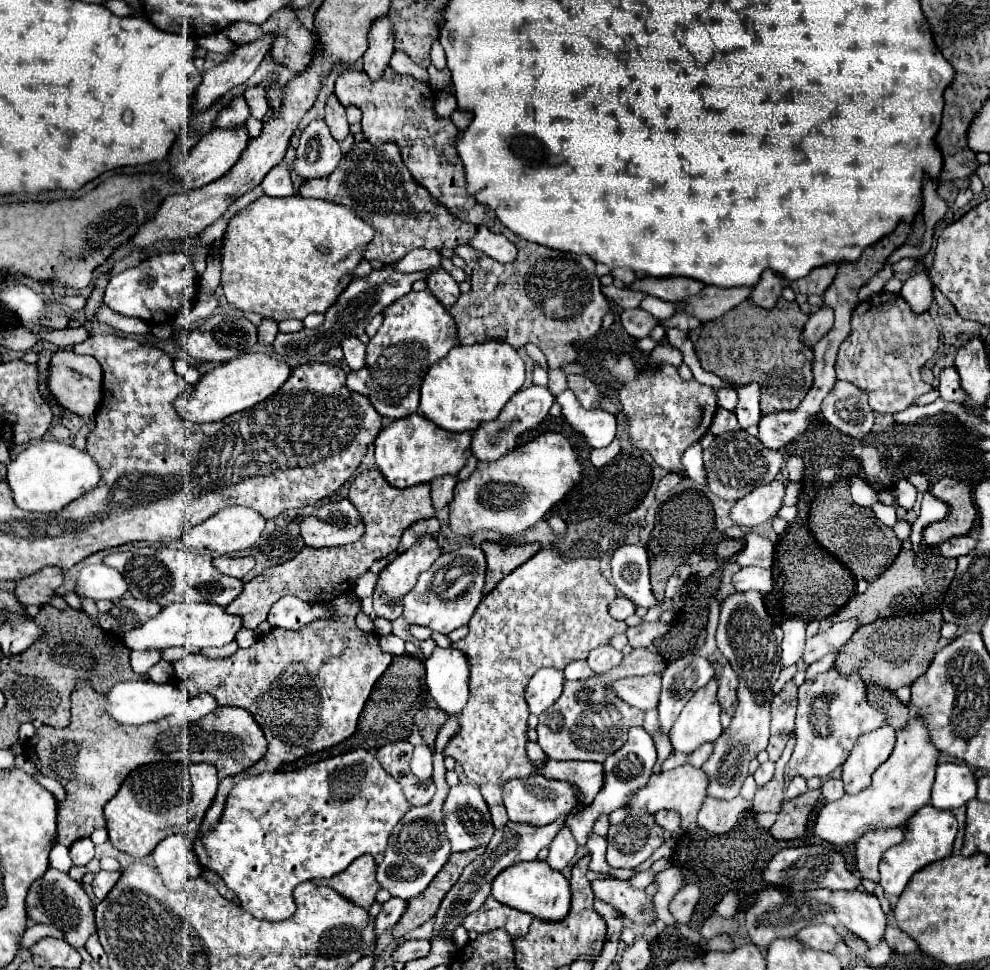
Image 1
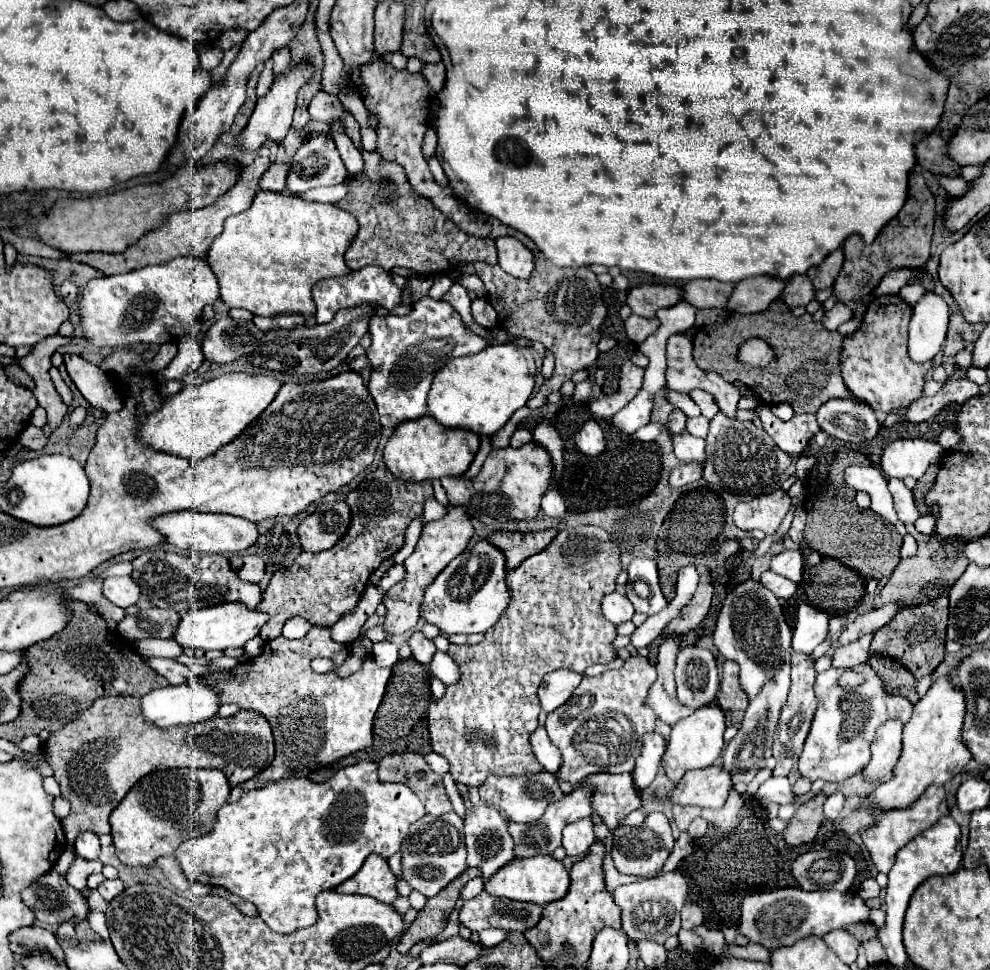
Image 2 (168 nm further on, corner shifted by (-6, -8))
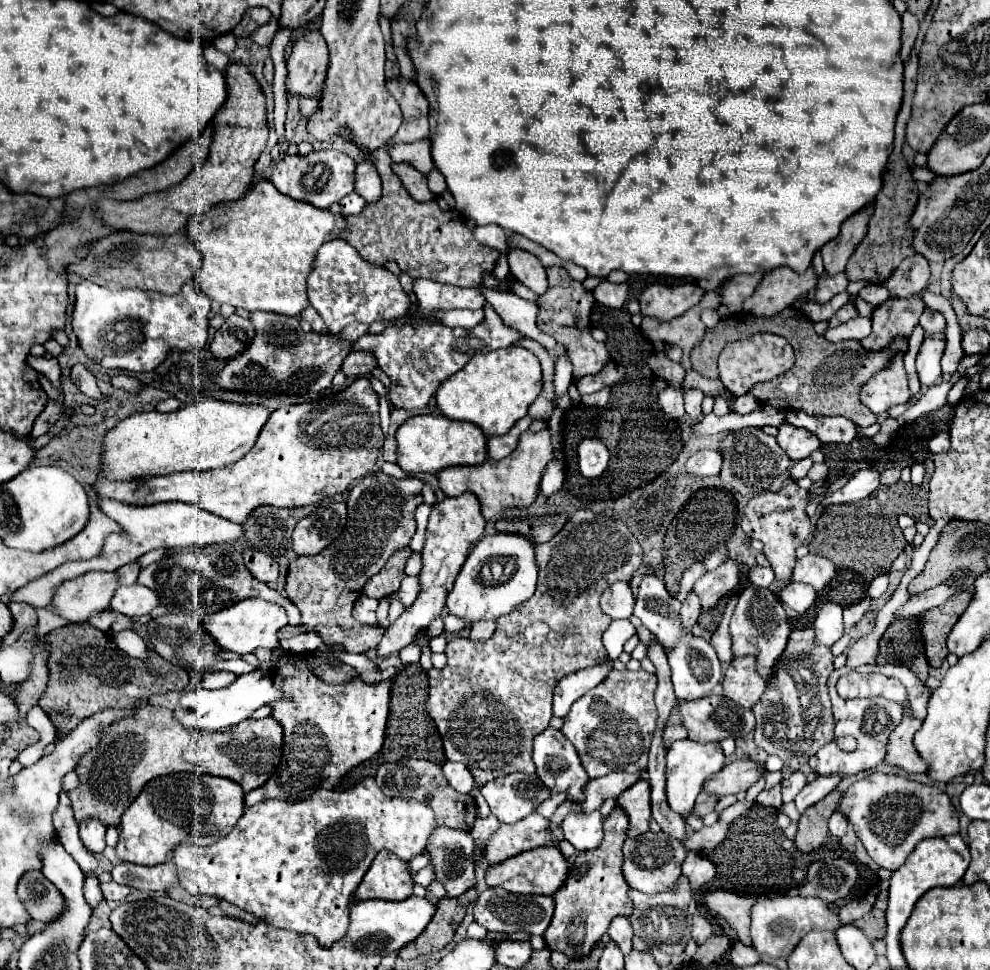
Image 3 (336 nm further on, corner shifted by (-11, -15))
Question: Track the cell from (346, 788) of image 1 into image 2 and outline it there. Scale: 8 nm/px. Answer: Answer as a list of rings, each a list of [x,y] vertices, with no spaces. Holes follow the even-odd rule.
[[[357,762],[341,768],[327,782],[311,782],[309,778],[281,778],[263,788],[245,792],[241,800],[225,804],[217,812],[217,822],[207,836],[185,840],[175,856],[181,862],[189,880],[223,886],[235,896],[249,900],[257,906],[263,922],[281,934],[289,934],[315,924],[315,896],[321,890],[331,890],[345,882],[363,866],[369,854],[391,858],[399,852],[401,840],[409,826],[425,816],[421,800],[405,786],[381,782],[377,778],[375,762]]]

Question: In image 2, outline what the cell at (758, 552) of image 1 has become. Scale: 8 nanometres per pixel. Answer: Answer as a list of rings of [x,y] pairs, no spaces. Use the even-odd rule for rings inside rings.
[[[783,550],[769,560],[769,570],[775,574],[781,574],[793,582],[801,580],[801,570],[803,570],[803,556],[799,550]]]

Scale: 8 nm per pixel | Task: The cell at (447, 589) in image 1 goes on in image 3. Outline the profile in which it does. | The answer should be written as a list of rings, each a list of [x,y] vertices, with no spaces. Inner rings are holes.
[[[494,533],[482,537],[468,555],[462,571],[456,577],[454,589],[448,595],[446,607],[452,615],[466,617],[468,623],[480,619],[498,619],[534,595],[536,577],[538,565],[534,541],[524,535]]]

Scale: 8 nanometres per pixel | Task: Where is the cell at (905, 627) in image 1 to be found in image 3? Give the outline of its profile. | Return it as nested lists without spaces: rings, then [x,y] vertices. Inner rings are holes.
[[[972,589],[958,593],[952,599],[948,599],[942,607],[930,609],[922,615],[922,637],[924,637],[924,643],[926,643],[928,663],[932,667],[940,667],[942,661],[946,659],[946,655],[948,655],[946,637],[952,631],[956,619],[970,605],[972,595],[974,595]]]

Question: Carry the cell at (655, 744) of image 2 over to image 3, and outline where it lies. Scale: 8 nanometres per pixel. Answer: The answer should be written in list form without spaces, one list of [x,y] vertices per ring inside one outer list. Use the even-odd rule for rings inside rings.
[[[678,723],[678,725],[668,725],[668,727],[664,729],[664,745],[666,745],[666,747],[670,747],[674,741],[686,739],[686,737],[688,737],[688,731],[682,727],[682,723]]]

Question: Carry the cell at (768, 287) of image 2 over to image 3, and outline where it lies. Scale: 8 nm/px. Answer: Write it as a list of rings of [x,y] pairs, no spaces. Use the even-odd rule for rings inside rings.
[[[810,265],[802,275],[790,271],[790,267],[778,267],[768,271],[758,289],[744,301],[744,311],[758,317],[772,317],[784,307],[790,307],[798,297],[810,293],[816,287],[818,275]]]

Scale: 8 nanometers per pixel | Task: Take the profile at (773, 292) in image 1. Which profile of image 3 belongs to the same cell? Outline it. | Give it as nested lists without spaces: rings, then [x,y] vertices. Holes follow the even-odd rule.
[[[838,273],[838,275],[820,275],[818,285],[816,285],[816,301],[824,303],[828,299],[832,299],[836,293],[844,293],[848,287],[848,279],[846,273]]]

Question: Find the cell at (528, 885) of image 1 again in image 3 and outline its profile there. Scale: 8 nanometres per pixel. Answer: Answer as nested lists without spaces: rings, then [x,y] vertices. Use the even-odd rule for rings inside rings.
[[[548,845],[548,847],[536,847],[530,851],[524,851],[524,855],[490,865],[486,869],[486,883],[488,883],[488,887],[502,887],[510,893],[554,895],[558,891],[558,887],[562,887],[562,883],[566,881],[566,873],[568,873],[568,865],[566,865],[564,855],[560,853],[558,847]]]

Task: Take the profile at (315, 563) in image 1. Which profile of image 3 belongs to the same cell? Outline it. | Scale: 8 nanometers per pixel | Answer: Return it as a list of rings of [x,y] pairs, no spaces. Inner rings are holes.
[[[382,471],[366,475],[348,493],[346,531],[314,557],[296,557],[286,577],[288,599],[300,609],[300,627],[284,627],[278,637],[292,637],[316,631],[326,645],[342,645],[348,653],[364,653],[378,645],[382,627],[362,625],[352,617],[352,605],[360,597],[364,583],[376,575],[394,551],[406,547],[416,533],[414,511],[422,503],[422,479],[396,479]]]

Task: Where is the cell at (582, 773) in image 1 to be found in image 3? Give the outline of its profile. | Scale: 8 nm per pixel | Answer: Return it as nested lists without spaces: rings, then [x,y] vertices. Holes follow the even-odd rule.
[[[640,779],[634,783],[634,787],[626,789],[616,803],[628,813],[630,817],[630,829],[628,837],[638,837],[648,831],[650,827],[650,783],[646,779]]]

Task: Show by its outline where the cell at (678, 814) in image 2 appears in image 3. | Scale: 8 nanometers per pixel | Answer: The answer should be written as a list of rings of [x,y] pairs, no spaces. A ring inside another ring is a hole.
[[[702,791],[702,793],[698,795],[698,799],[696,799],[696,811],[698,811],[700,815],[706,815],[706,813],[714,811],[716,803],[718,803],[718,797],[716,797],[716,795],[708,795],[708,793]]]

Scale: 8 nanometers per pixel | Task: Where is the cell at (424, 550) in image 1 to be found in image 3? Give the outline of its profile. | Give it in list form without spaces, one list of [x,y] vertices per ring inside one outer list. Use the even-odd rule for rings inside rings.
[[[466,491],[458,497],[446,497],[444,501],[436,503],[432,507],[426,545],[422,549],[422,559],[424,559],[424,567],[420,571],[422,591],[420,591],[418,599],[414,601],[414,605],[410,609],[406,609],[400,615],[400,619],[396,619],[390,627],[386,627],[384,637],[376,647],[378,657],[396,655],[400,649],[404,649],[406,645],[410,645],[414,641],[414,637],[420,629],[428,627],[430,621],[442,613],[442,609],[446,605],[446,595],[452,591],[454,579],[456,579],[458,571],[462,569],[462,565],[470,553],[470,547],[474,547],[480,541],[484,525],[486,525],[486,521],[480,513],[480,501],[470,491]]]

